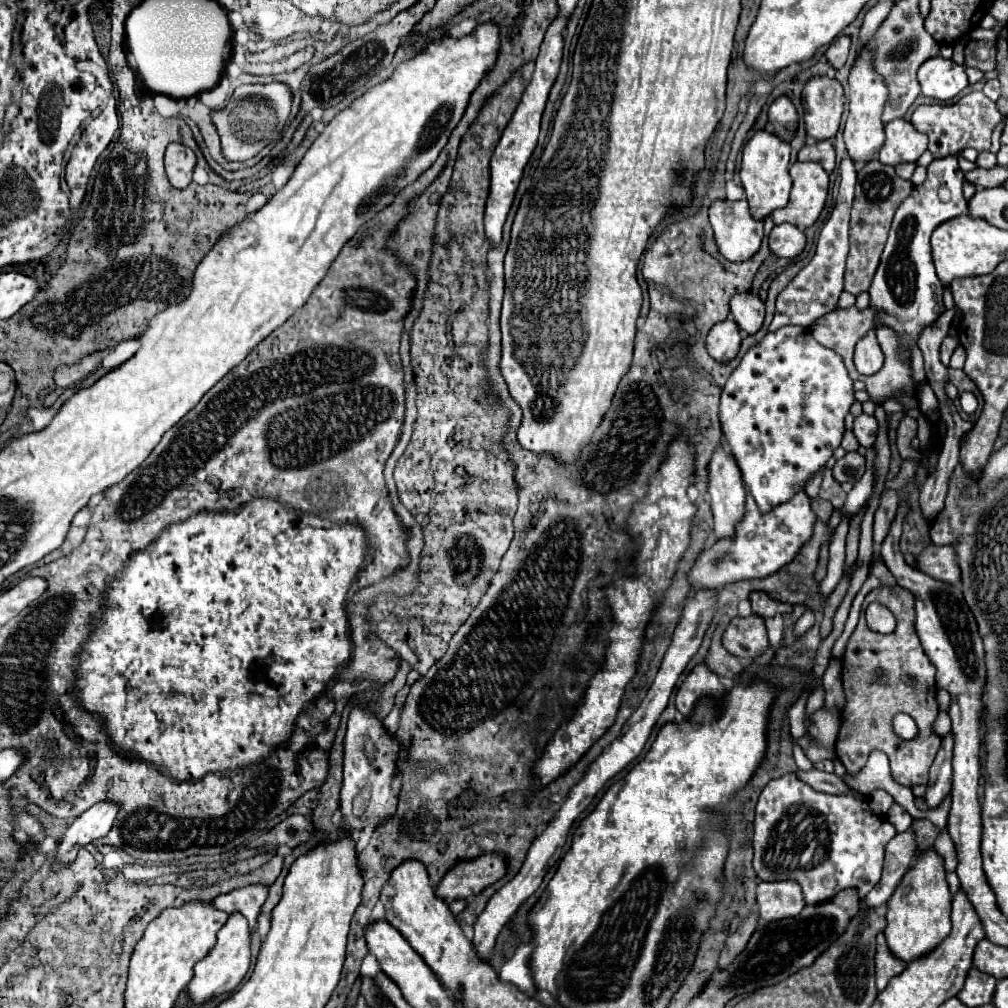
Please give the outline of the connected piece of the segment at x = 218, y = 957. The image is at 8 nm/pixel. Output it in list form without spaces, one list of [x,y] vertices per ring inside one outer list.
[[[231,914],[225,926],[217,932],[217,944],[215,948],[195,964],[195,976],[189,982],[187,990],[195,1002],[205,1002],[215,994],[229,992],[239,986],[239,982],[245,978],[251,964],[251,930],[243,916]]]

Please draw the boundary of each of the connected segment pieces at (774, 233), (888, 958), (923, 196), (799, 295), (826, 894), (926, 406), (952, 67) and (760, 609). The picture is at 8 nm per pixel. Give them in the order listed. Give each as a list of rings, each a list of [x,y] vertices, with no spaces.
[[[779,224],[769,234],[769,248],[775,256],[795,258],[805,248],[805,234],[793,224]]]
[[[877,934],[877,954],[875,954],[875,970],[877,970],[877,990],[883,990],[887,982],[903,972],[905,964],[901,960],[895,960],[885,944],[883,934]]]
[[[955,156],[933,160],[927,166],[925,182],[915,186],[909,198],[895,212],[889,240],[885,244],[879,268],[869,286],[869,296],[871,304],[879,308],[877,322],[891,326],[899,334],[905,358],[911,356],[909,338],[917,340],[921,328],[935,322],[937,316],[945,312],[943,286],[931,262],[931,246],[929,246],[931,232],[941,222],[961,214],[965,214],[963,172],[959,170]]]
[[[845,156],[839,164],[839,172],[841,172],[841,184],[839,184],[839,196],[835,202],[835,208],[827,220],[827,224],[823,226],[821,234],[819,234],[819,242],[817,242],[817,250],[813,260],[789,282],[789,286],[779,294],[777,298],[777,310],[775,310],[775,318],[769,326],[769,330],[777,330],[789,324],[797,324],[797,326],[809,326],[813,320],[817,320],[819,316],[831,312],[837,308],[837,300],[839,294],[843,292],[843,270],[845,270],[845,258],[849,252],[849,242],[847,242],[847,230],[849,230],[849,210],[851,210],[851,202],[853,202],[853,188],[855,188],[855,162]]]
[[[785,774],[777,780],[771,780],[759,796],[757,814],[755,814],[753,868],[757,876],[765,882],[795,880],[801,886],[803,898],[809,906],[823,904],[825,900],[831,900],[837,892],[851,886],[857,888],[859,896],[863,898],[879,882],[883,872],[885,846],[895,834],[897,832],[887,818],[869,812],[869,802],[865,796],[857,796],[857,794],[833,796],[833,794],[817,792],[809,784],[801,782],[799,776]]]
[[[923,382],[921,388],[919,388],[919,404],[921,404],[921,412],[923,414],[933,412],[937,408],[937,404],[939,404],[935,394],[933,394],[933,390],[931,390],[931,386],[927,382]]]
[[[933,56],[921,64],[919,82],[921,94],[935,100],[949,100],[969,84],[965,68],[943,56]]]
[[[755,590],[749,594],[749,600],[751,600],[751,606],[753,606],[753,612],[759,614],[759,616],[775,616],[775,614],[785,614],[785,612],[791,612],[791,604],[787,602],[779,602],[775,598],[771,598],[769,594],[761,592],[761,590]]]

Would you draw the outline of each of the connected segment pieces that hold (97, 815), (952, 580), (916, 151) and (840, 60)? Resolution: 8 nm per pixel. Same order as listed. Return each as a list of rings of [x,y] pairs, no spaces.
[[[111,800],[97,802],[87,812],[83,812],[59,840],[59,860],[71,862],[81,846],[107,836],[117,818],[117,812],[119,804],[111,804]]]
[[[927,544],[927,550],[921,552],[921,556],[917,558],[919,570],[929,574],[931,578],[937,578],[941,582],[949,582],[949,584],[957,584],[961,582],[961,568],[957,564],[957,552],[951,544],[947,546],[935,546]]]
[[[899,118],[885,126],[885,144],[879,152],[879,162],[897,166],[901,162],[917,162],[927,150],[927,136],[917,132],[911,122]]]
[[[837,36],[837,38],[829,44],[825,56],[827,56],[829,64],[831,64],[835,70],[839,70],[839,68],[845,64],[847,54],[849,54],[849,44],[851,44],[849,36]]]

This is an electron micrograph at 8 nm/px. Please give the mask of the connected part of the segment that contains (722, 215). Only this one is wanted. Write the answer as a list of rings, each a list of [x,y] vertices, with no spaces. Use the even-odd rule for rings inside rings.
[[[715,200],[709,206],[709,220],[719,252],[731,262],[749,260],[761,246],[763,220],[751,216],[747,200]]]

